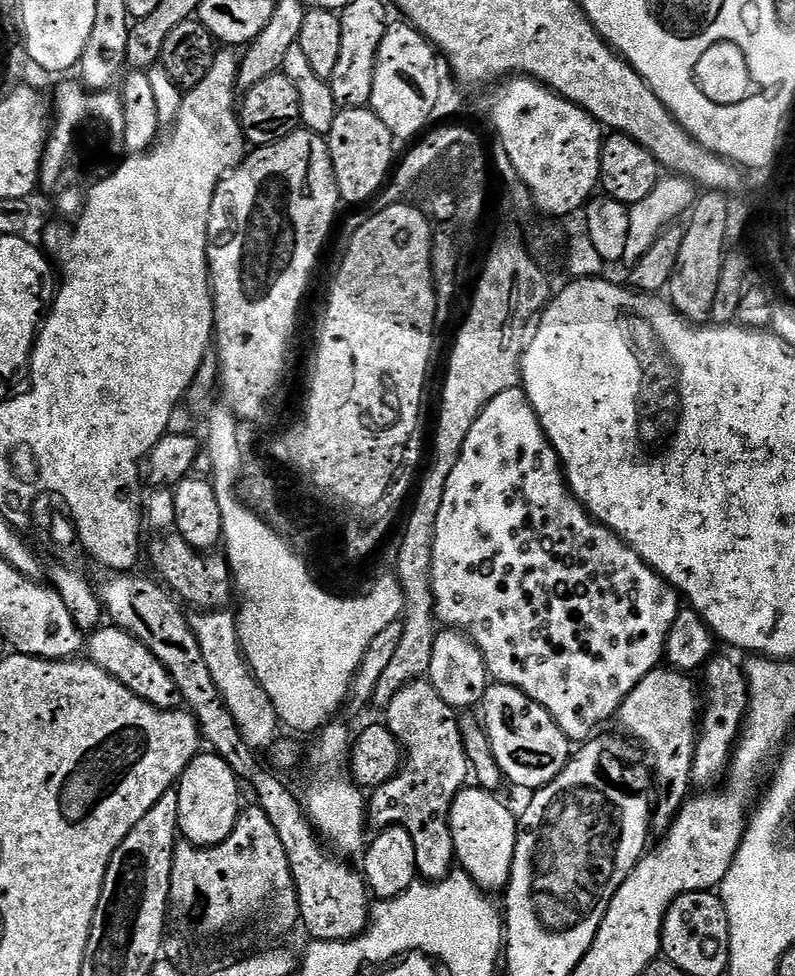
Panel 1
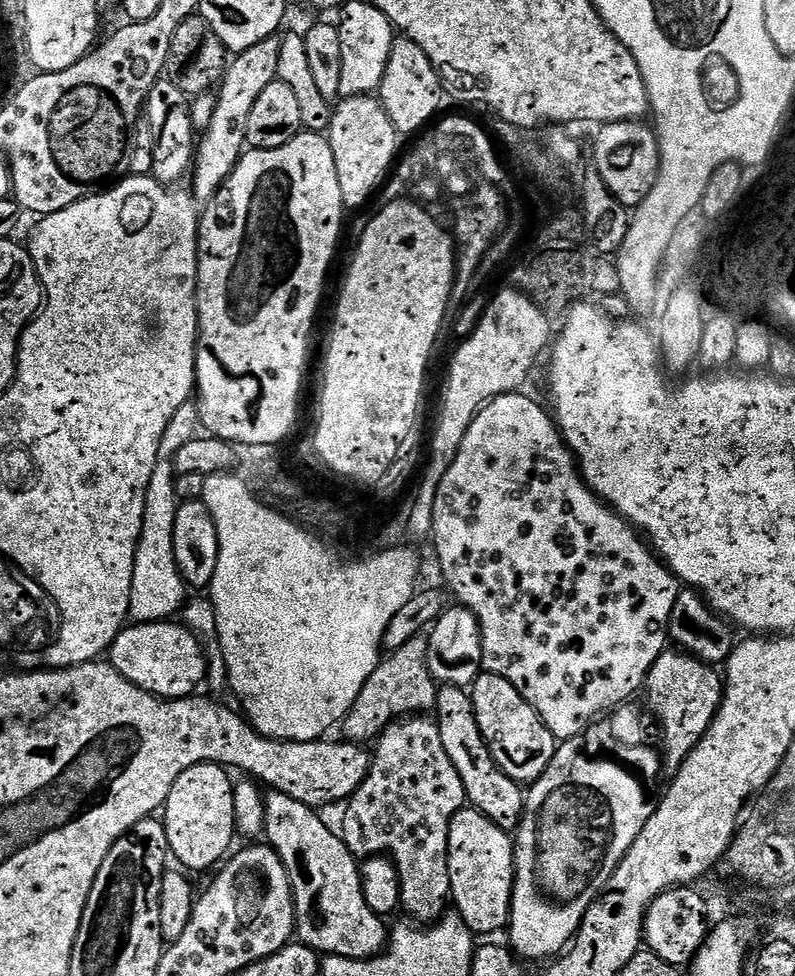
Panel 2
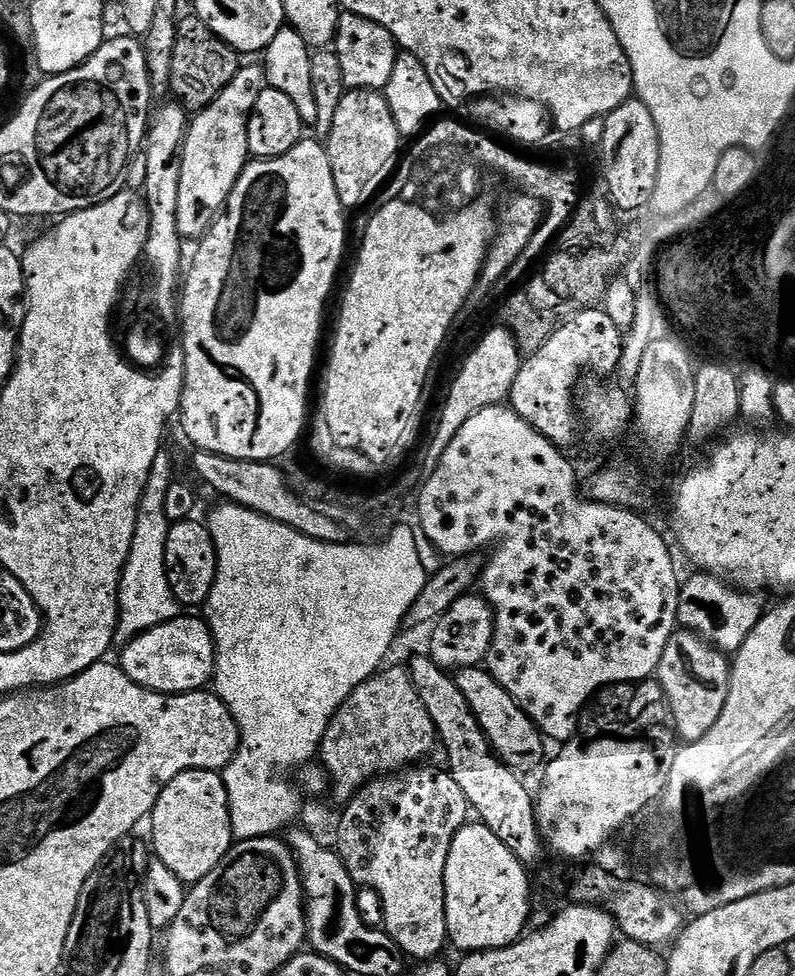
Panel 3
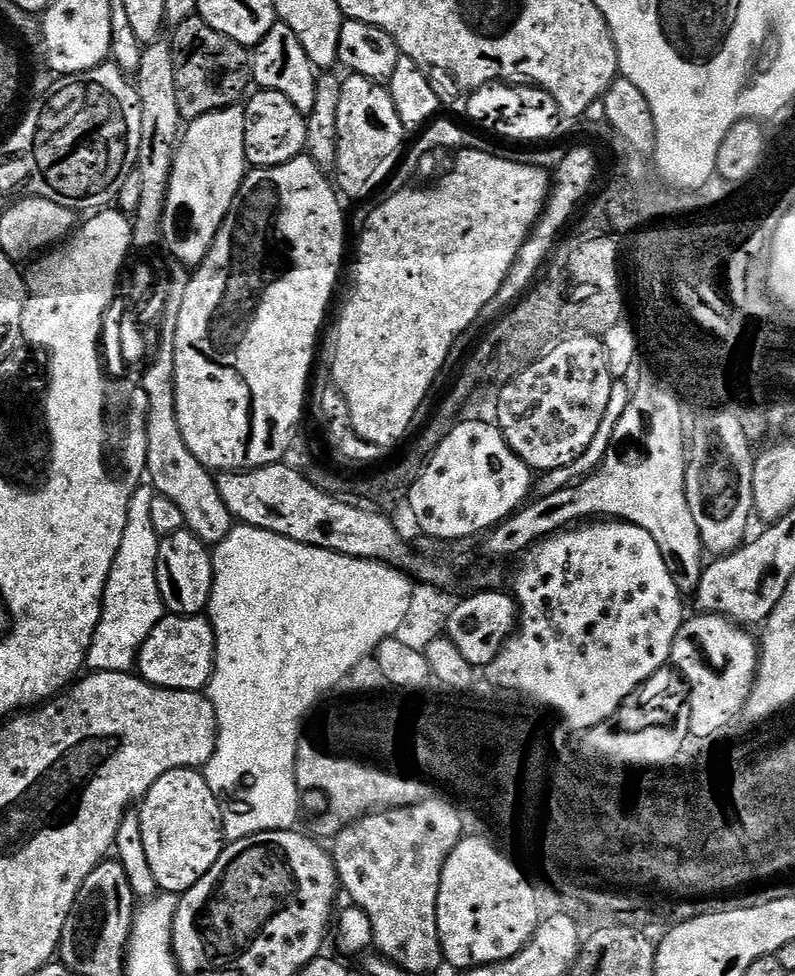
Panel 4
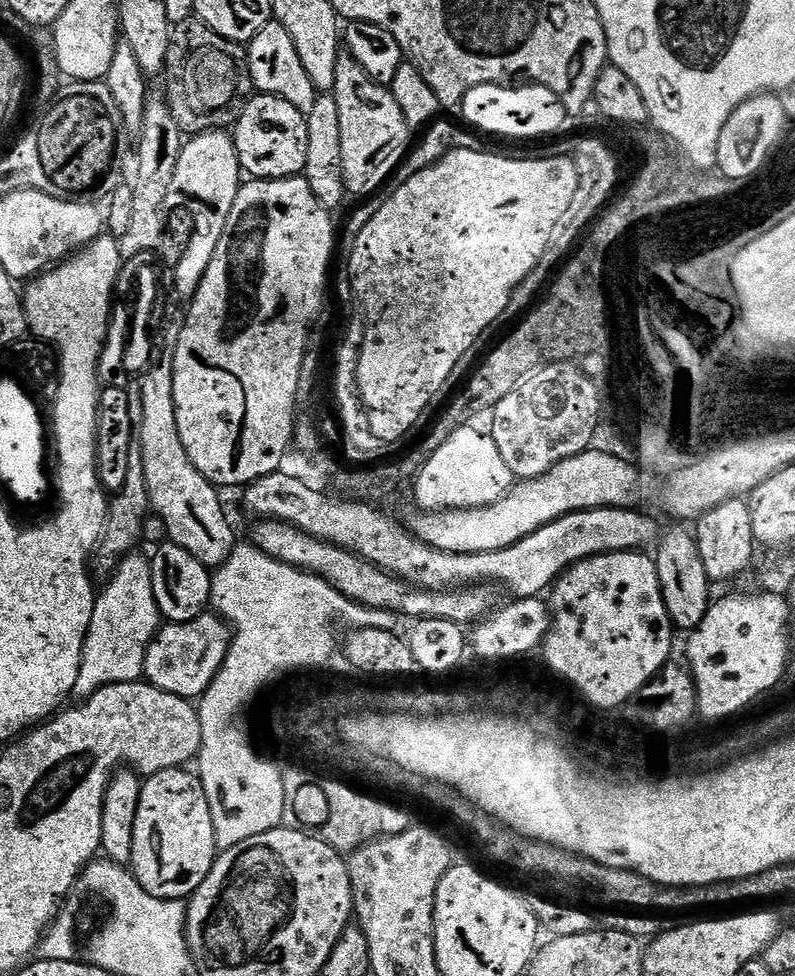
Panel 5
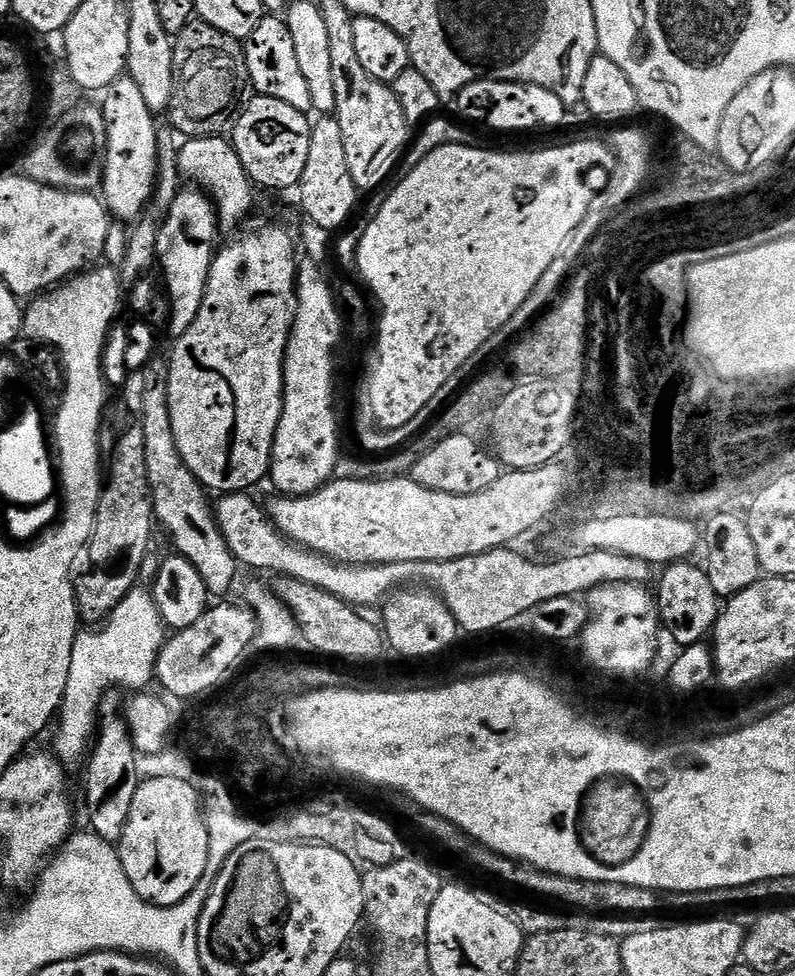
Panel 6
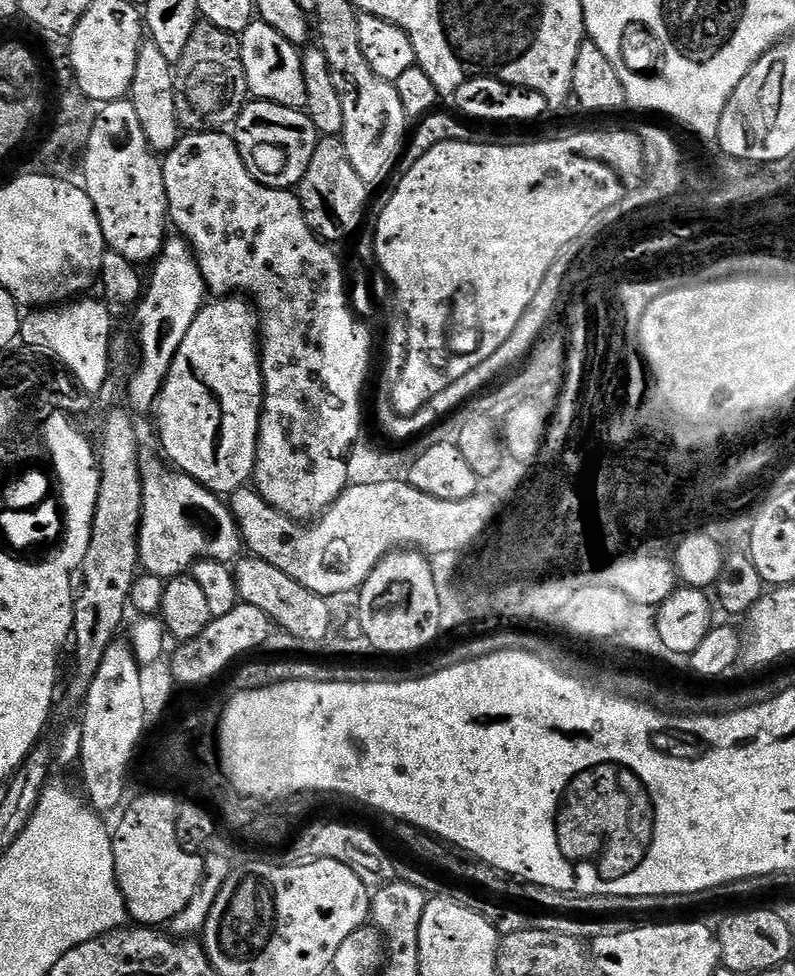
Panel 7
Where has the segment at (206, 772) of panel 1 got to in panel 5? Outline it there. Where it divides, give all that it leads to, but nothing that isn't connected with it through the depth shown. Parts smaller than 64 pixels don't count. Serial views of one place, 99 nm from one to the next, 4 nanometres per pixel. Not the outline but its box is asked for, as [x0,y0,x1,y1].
[130,767,218,901]

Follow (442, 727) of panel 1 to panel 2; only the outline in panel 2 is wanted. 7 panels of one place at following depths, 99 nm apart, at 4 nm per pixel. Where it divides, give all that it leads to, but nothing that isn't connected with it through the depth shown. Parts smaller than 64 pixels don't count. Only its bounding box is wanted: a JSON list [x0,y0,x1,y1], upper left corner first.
[343,714,468,926]

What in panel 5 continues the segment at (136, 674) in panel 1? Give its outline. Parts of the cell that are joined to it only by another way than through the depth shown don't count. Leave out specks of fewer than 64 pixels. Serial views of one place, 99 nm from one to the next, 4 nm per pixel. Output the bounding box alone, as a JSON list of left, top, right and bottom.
[144,614,232,696]

